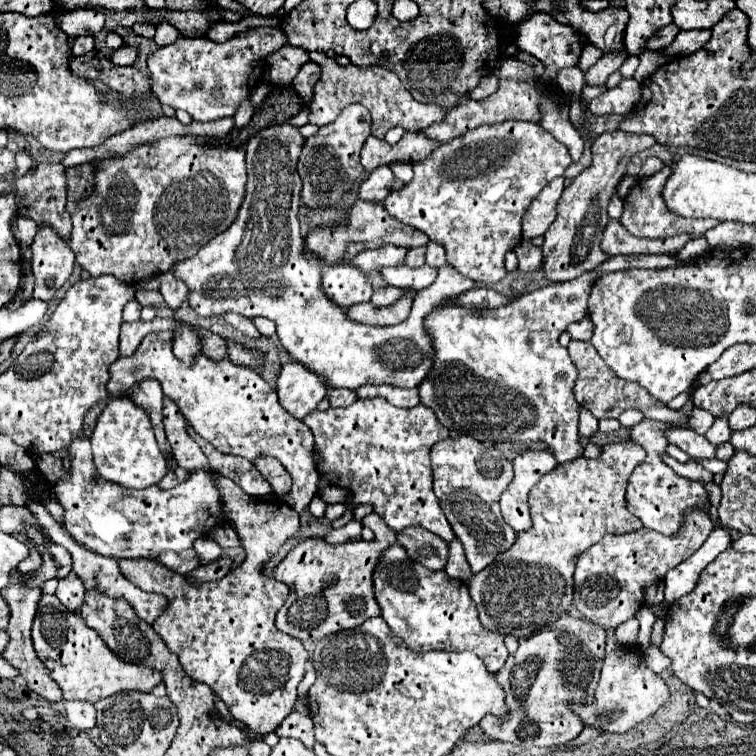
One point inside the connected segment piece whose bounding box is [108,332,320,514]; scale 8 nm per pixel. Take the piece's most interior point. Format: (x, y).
(230, 406)

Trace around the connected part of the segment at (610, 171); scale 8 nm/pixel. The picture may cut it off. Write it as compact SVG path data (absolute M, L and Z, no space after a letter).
M606 132L598 136L592 144L592 166L586 168L580 176L574 178L574 182L564 190L560 202L558 202L558 216L554 224L544 234L542 244L542 272L548 282L564 282L572 280L588 270L594 270L602 262L608 260L608 256L600 248L600 236L604 232L604 226L608 222L608 202L610 196L626 172L626 164L632 154L642 152L650 146L654 146L654 136L648 134L626 134L626 132Z

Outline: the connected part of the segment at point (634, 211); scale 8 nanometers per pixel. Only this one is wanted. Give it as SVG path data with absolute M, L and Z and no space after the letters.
M666 164L660 172L648 176L648 178L640 178L630 194L624 198L624 212L622 212L622 224L624 228L632 234L632 236L642 236L642 238L668 238L668 236L676 236L676 234L690 234L692 238L704 236L710 228L714 228L718 222L716 220L688 220L672 210L668 210L664 198L662 198L662 188L666 184L666 180L672 174L672 166Z

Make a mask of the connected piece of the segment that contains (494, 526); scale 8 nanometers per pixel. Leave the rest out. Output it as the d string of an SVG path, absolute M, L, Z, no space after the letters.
M456 436L456 438L448 438L442 440L440 444L436 444L432 448L432 472L434 472L434 492L440 500L440 506L456 534L456 538L462 542L464 546L464 554L466 560L472 568L472 572L480 572L484 570L498 554L506 552L514 540L516 540L516 532L504 522L502 514L500 514L500 494L508 488L508 484L512 482L512 462L506 460L494 446L488 448L486 444L474 440L472 436Z

